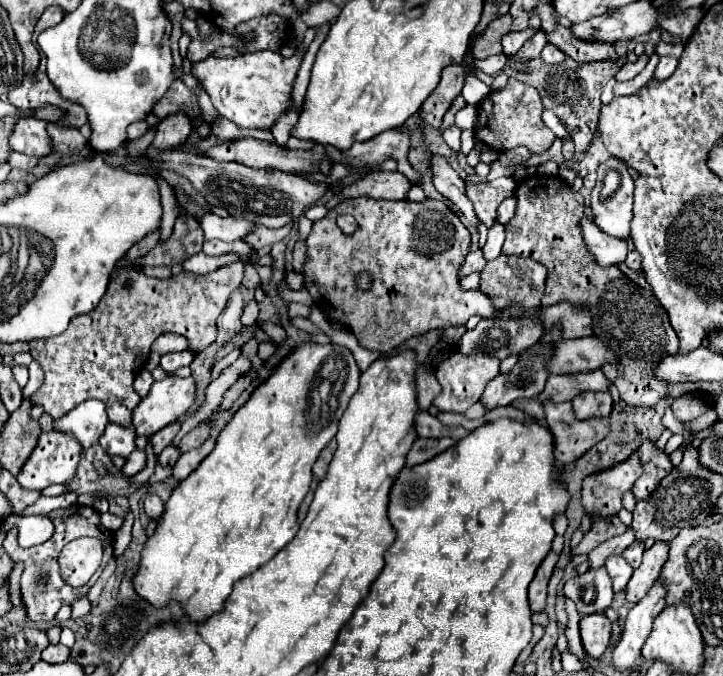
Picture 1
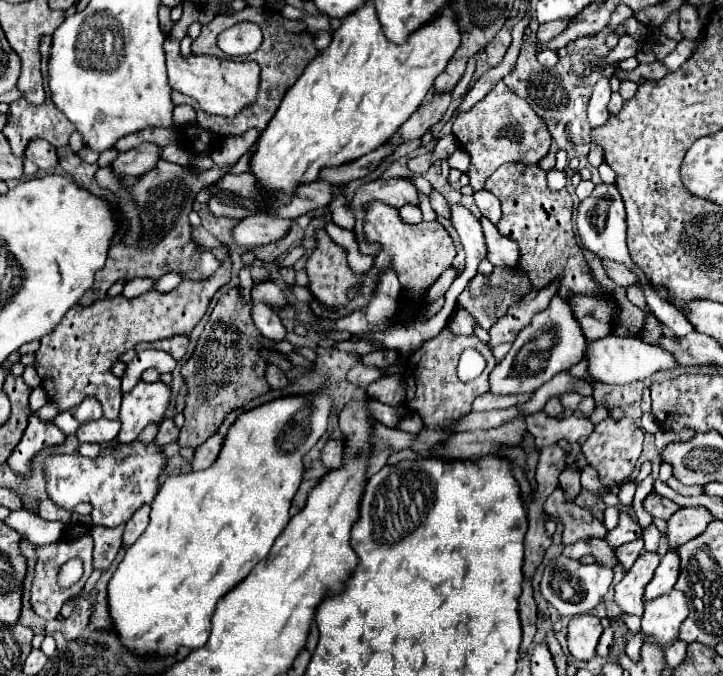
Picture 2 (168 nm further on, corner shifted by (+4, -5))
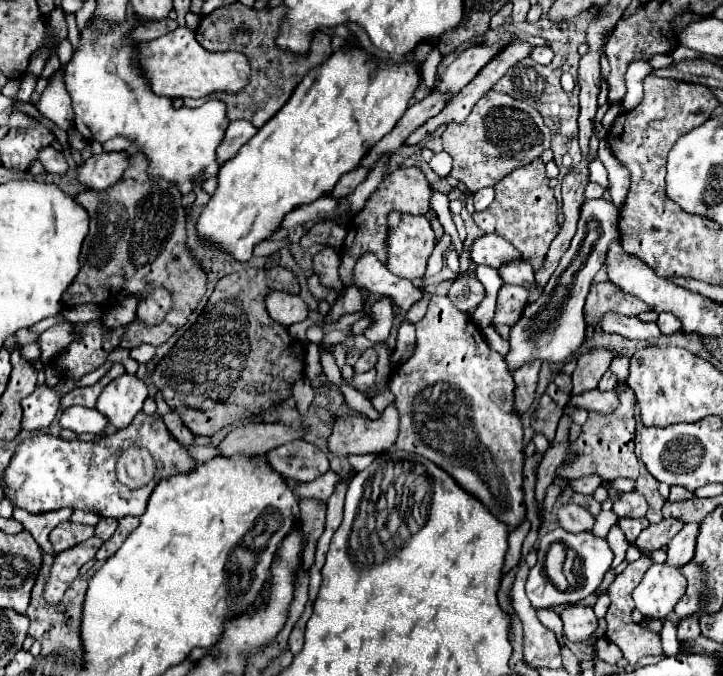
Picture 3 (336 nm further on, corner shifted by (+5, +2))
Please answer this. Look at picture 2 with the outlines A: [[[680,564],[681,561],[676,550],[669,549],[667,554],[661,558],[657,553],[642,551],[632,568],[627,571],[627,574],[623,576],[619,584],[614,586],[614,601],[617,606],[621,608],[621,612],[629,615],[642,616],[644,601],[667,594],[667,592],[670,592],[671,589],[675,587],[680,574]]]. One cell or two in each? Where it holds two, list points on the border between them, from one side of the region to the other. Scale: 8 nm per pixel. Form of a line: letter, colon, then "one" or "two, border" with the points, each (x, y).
A: two, border (660, 558), (652, 577), (644, 587), (643, 601)

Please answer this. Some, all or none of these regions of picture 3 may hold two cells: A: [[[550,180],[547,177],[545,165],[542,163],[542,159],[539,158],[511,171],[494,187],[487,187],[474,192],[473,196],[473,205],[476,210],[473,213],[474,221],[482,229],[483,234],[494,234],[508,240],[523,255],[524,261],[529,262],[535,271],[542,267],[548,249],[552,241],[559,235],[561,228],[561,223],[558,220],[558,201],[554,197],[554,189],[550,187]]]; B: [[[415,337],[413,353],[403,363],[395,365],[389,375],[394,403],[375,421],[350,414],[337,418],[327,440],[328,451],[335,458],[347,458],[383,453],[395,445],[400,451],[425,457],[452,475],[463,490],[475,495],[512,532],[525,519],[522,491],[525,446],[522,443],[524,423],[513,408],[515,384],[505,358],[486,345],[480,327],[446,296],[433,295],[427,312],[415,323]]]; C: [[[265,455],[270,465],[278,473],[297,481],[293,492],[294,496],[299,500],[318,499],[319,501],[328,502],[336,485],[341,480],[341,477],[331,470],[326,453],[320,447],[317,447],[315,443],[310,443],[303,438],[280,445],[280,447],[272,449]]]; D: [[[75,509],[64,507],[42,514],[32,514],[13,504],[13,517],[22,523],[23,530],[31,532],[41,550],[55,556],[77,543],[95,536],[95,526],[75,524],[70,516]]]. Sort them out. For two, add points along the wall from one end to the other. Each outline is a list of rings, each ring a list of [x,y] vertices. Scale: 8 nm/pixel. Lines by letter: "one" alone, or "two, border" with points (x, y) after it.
A: two, border (494, 187), (492, 202), (483, 210), (476, 212)
B: two, border (394, 403), (399, 416), (398, 432), (393, 442), (394, 444)
C: two, border (330, 470), (328, 469), (313, 479), (297, 482)
D: two, border (69, 520), (61, 521), (49, 534), (50, 546), (56, 553)

